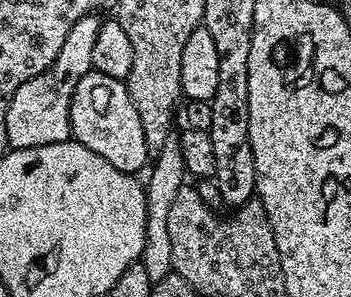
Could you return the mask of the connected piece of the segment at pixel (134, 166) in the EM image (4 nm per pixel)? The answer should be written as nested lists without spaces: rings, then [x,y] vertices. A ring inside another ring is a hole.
[[[93,68],[76,84],[76,92],[70,105],[70,132],[73,141],[84,144],[84,148],[92,148],[96,156],[104,156],[112,168],[120,168],[120,172],[137,175],[148,166],[148,155],[144,148],[144,128],[140,128],[140,116],[136,116],[136,108],[126,91],[123,79],[104,76],[104,72],[96,72]]]

